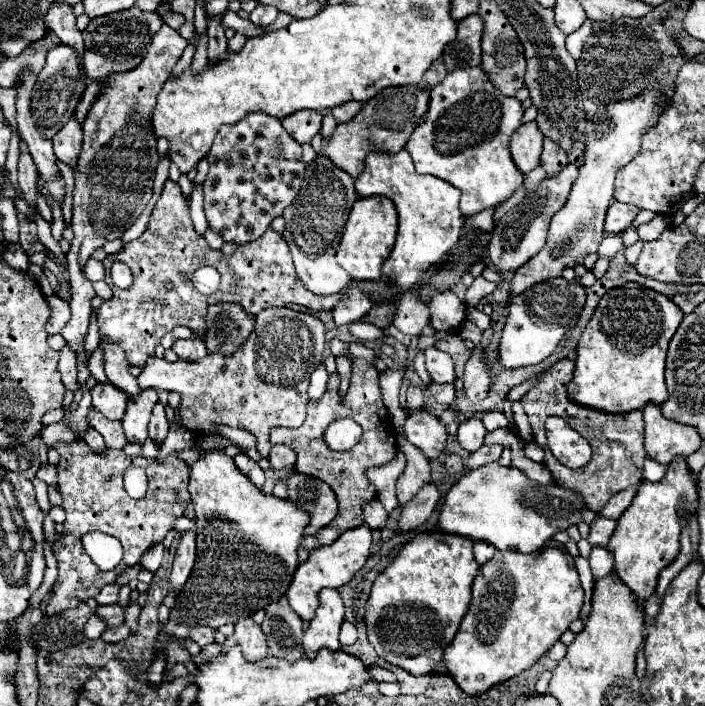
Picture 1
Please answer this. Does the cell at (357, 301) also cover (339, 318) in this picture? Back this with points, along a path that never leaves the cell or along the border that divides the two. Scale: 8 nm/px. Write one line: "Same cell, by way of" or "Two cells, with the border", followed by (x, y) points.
Same cell, by way of (346, 315)

